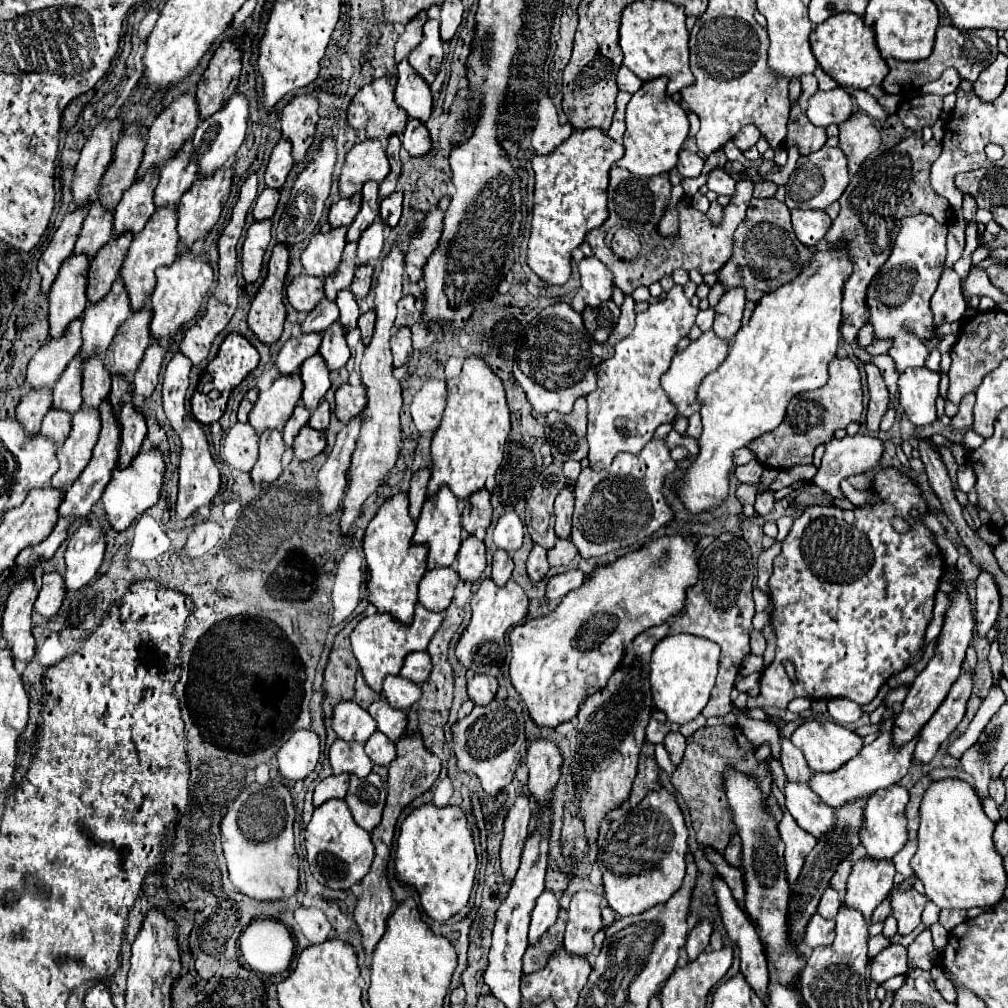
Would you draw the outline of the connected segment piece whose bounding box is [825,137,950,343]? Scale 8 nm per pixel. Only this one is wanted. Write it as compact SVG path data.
M907 137L897 143L893 149L869 159L861 165L861 169L851 177L849 187L839 199L841 211L837 219L831 223L825 241L837 243L839 239L849 243L853 273L845 283L845 299L843 299L843 319L841 319L841 335L845 343L851 343L857 337L857 331L866 324L869 309L865 303L867 283L875 277L875 271L887 261L891 253L891 243L899 233L899 223L903 215L940 214L940 210L949 209L947 199L937 195L929 185L931 165L941 154L941 146L934 139L929 142L921 137Z

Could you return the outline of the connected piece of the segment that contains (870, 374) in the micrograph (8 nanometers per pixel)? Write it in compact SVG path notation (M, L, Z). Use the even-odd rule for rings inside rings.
M873 363L865 365L865 373L867 373L867 387L869 387L867 429L869 431L879 431L879 421L889 407L889 393L887 393L887 387L883 383L881 371Z

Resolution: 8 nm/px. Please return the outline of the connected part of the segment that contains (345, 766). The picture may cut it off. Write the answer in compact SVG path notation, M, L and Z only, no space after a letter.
M337 739L331 749L329 749L329 761L333 767L333 775L341 775L341 773L349 773L349 775L357 775L359 779L367 777L371 773L371 759L367 757L365 745L359 741L341 741Z

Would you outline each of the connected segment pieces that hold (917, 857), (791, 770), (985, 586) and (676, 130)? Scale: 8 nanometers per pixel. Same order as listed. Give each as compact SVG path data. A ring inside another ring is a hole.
M959 779L935 781L921 801L919 849L911 859L915 875L925 885L925 895L939 909L993 907L1003 899L1007 875L1003 857L993 845L995 823L983 813L977 793Z
M781 737L781 765L787 779L803 779L803 783L807 783L807 775L811 775L811 769L807 767L803 753L785 737Z
M981 571L977 577L977 631L979 635L987 635L987 631L995 625L999 617L1001 597L999 587L991 573Z
M657 77L653 81L645 81L643 87L631 97L627 105L627 115L625 115L625 125L627 125L623 135L625 155L617 161L617 165L641 177L661 175L671 171L677 165L677 171L683 177L697 177L701 175L701 169L705 163L699 155L687 149L681 151L681 145L689 133L689 119L683 107L665 93L665 87L667 87L667 79ZM677 155L679 155L679 163L677 163Z

